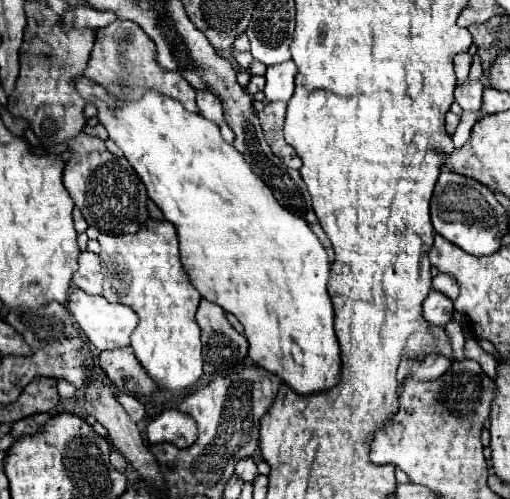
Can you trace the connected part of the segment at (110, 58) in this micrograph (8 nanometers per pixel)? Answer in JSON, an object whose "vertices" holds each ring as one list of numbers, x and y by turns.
{"vertices":[[116,19,108,27,98,29,96,43,90,53,90,61,84,71,84,77,102,85,116,99,140,99,144,91,156,89,162,95,168,95,180,101,186,107,186,111,200,113,194,101,196,91,190,87,190,83,182,75,176,75,176,71,164,71,156,63,156,47,152,39,140,29,140,25,132,21]]}

